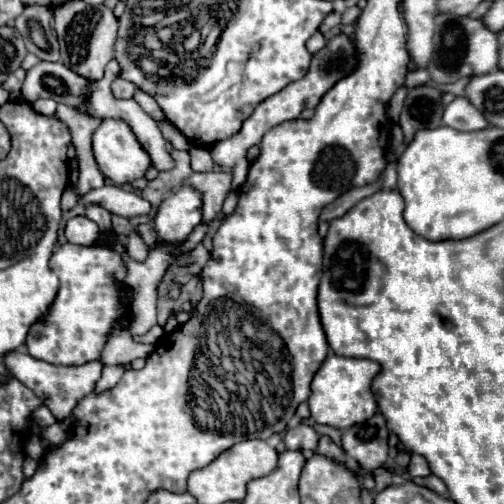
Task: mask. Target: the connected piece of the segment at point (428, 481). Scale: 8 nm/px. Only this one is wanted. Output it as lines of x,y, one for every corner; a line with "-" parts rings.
430,474
430,476
426,476
426,478
420,478
420,480
414,480
414,482
420,484
420,486
426,486
426,488
430,488
430,490
434,490
436,494
440,494
440,496
444,496
444,498
450,496
448,490
446,490
446,484
444,484
438,476
434,476
434,474

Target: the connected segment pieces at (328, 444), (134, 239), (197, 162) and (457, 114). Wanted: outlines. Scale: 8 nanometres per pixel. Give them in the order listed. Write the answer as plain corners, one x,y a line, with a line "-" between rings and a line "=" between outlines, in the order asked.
320,436
320,442
318,442
318,454
324,454
336,462
346,462
346,456
344,456
344,450
340,446
336,446
328,436
=
132,234
132,236
128,238
126,248
128,248
128,254
130,254
136,262
144,262
144,260
148,258
148,252
144,250
144,248
146,248
146,244
144,244
144,242
142,242
142,238
140,238
140,236
136,236
136,234
=
194,146
190,150
190,156
192,156
192,170
194,172
214,172
214,162
212,162
212,156
206,148
198,148
=
454,98
448,106
444,106
442,124
462,132
482,130
488,126
484,116
480,116
480,112
476,112
476,108
472,108
472,104
466,98

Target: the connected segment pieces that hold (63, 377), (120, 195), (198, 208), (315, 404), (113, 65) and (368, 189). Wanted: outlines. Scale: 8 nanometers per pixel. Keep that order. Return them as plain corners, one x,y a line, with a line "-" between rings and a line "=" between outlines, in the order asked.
26,350
6,352
2,356
2,360
4,360
4,366
8,368
8,372
16,380
20,380
24,386
28,386
36,396
44,398
46,406
52,410
56,420
64,420
72,414
72,408
76,406
76,402
92,392
94,384
100,378
100,372
102,372
102,364
98,360
86,362
86,364
80,364
80,366
58,366
58,364
48,364
48,362
36,360
=
104,186
104,188
96,188
92,192
88,192
88,196
82,196
78,200
80,204
98,204
102,208
106,208
112,214
118,216
140,216
140,214
148,214
150,204
138,196
136,192
130,190
122,190
118,186
=
180,186
158,208
152,230
162,244
182,244
202,220
202,198
192,186
=
328,354
322,362
314,380
310,384
310,412
312,420
318,424
326,424
332,428
350,428
352,424
360,424
368,420
368,416
376,414
376,400
370,390
372,378
380,372
380,366
374,360
366,358
344,358
336,354
=
110,60
106,65
106,72
100,80
88,80
84,76
78,76
76,72
72,72
68,66
60,64
60,62
38,62
36,66
32,66
26,72
26,80
22,86
22,96
26,102
36,102
38,98
52,98
56,102
62,102
70,108
78,108
80,112
92,116
92,118
122,118
130,124
132,132
136,134
136,138
140,140
140,144
146,148
146,152
152,156
152,166
156,170
170,170
174,168
174,158
170,156
170,152
166,150
166,140
158,128
158,124
138,106
138,102
134,100
122,100
116,98
110,90
110,84
114,78
118,78
120,68
116,60
=
380,182
362,186
362,188
352,188
352,190
348,190
348,192
344,192
344,194
342,194
340,198
336,198
332,204
328,204
328,206
322,208
322,212
320,212
320,220
330,222
330,220
332,220
332,212
334,212
334,218
342,216
342,214
348,212
356,202
360,202
362,198
370,196
370,194
376,192
376,190
380,190

